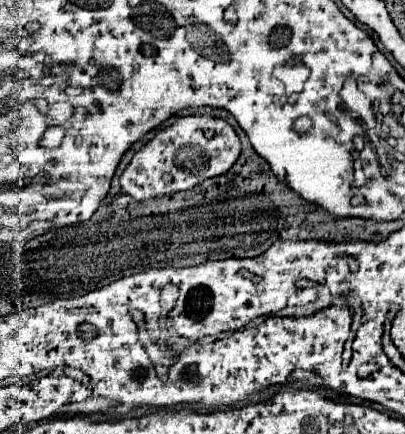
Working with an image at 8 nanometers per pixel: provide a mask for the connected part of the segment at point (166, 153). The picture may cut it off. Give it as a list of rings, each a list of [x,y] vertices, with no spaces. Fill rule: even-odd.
[[[210,115],[176,117],[170,127],[158,131],[140,151],[134,153],[132,161],[126,165],[120,177],[120,185],[122,191],[136,201],[186,191],[196,187],[204,179],[226,173],[236,163],[238,155],[240,139],[224,119]],[[206,133],[212,133],[212,137],[208,137]]]

